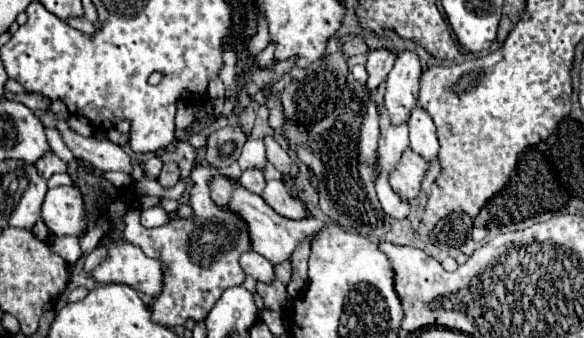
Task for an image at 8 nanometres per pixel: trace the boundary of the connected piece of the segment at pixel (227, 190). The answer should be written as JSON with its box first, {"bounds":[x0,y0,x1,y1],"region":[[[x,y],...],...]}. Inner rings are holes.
{"bounds":[210,175,326,265],"region":[[[218,175],[216,179],[212,179],[212,183],[210,183],[210,195],[212,195],[212,199],[214,199],[214,203],[218,207],[224,207],[224,209],[230,209],[230,211],[238,213],[248,223],[248,231],[250,231],[250,239],[252,239],[252,249],[256,253],[264,255],[274,265],[290,261],[296,245],[300,241],[304,241],[304,239],[314,241],[322,233],[322,229],[326,225],[324,221],[320,221],[316,217],[306,217],[306,219],[300,219],[300,221],[286,219],[286,217],[278,215],[260,195],[248,193],[248,189],[244,189],[240,183],[230,181],[230,179],[222,177],[222,175]]]}

